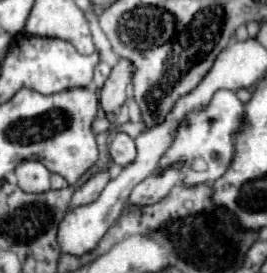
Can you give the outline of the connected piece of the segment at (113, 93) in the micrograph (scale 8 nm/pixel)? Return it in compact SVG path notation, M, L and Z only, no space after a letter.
M119 60L119 64L111 70L109 80L99 92L99 106L105 114L115 114L123 106L127 98L125 88L131 82L131 74L133 74L133 66L127 60Z

